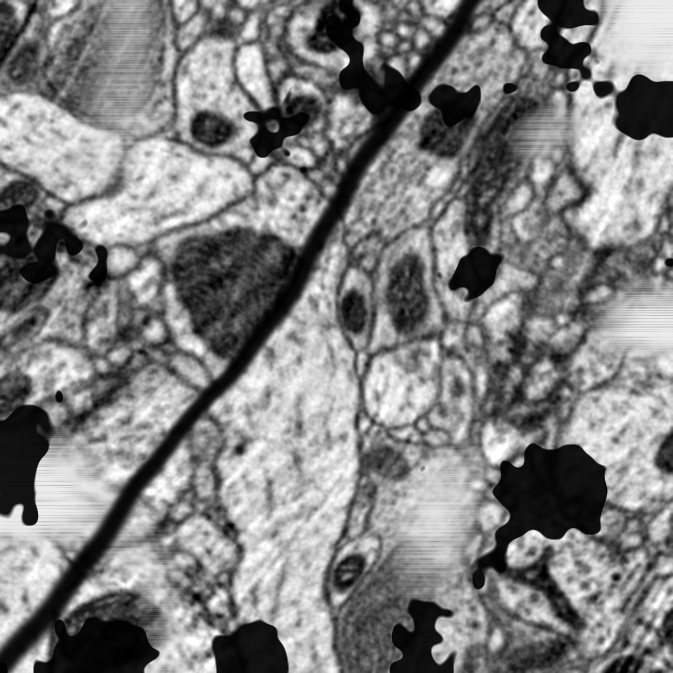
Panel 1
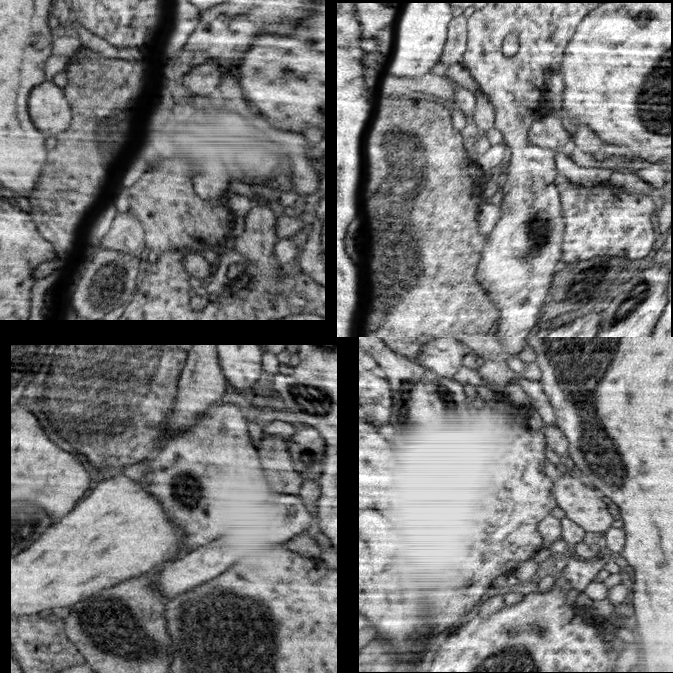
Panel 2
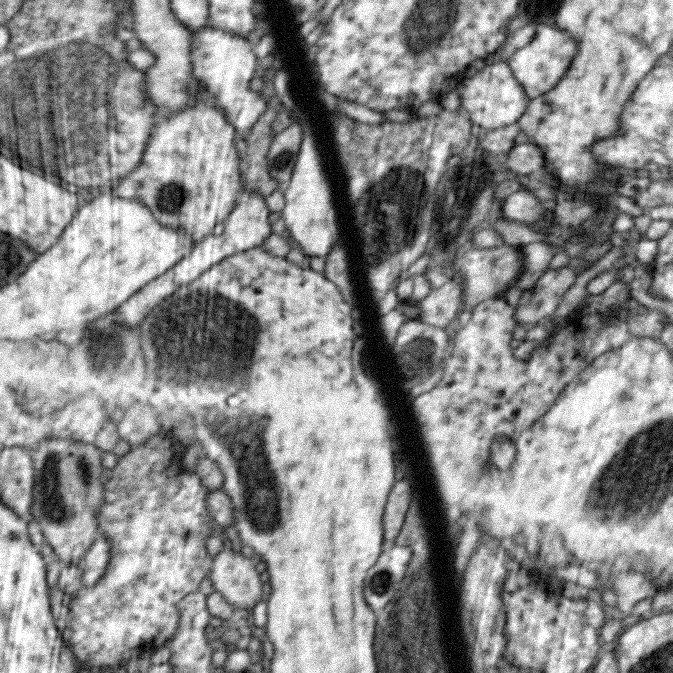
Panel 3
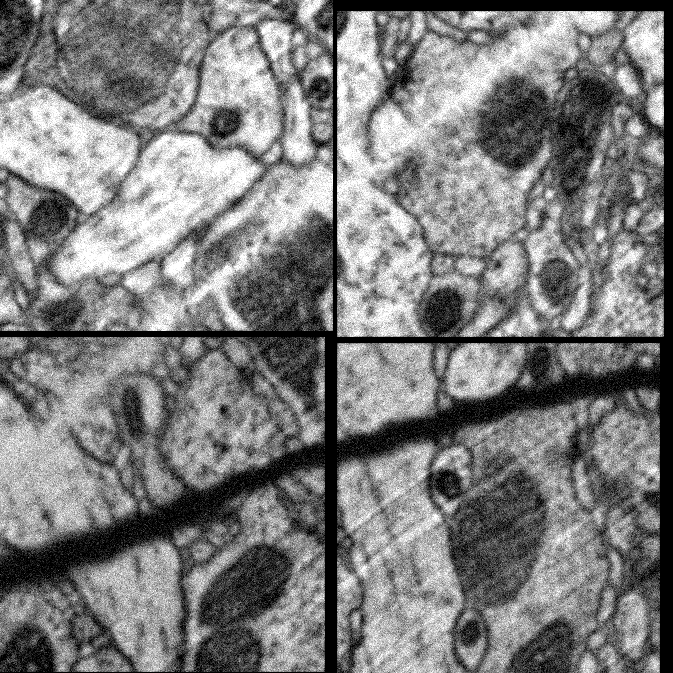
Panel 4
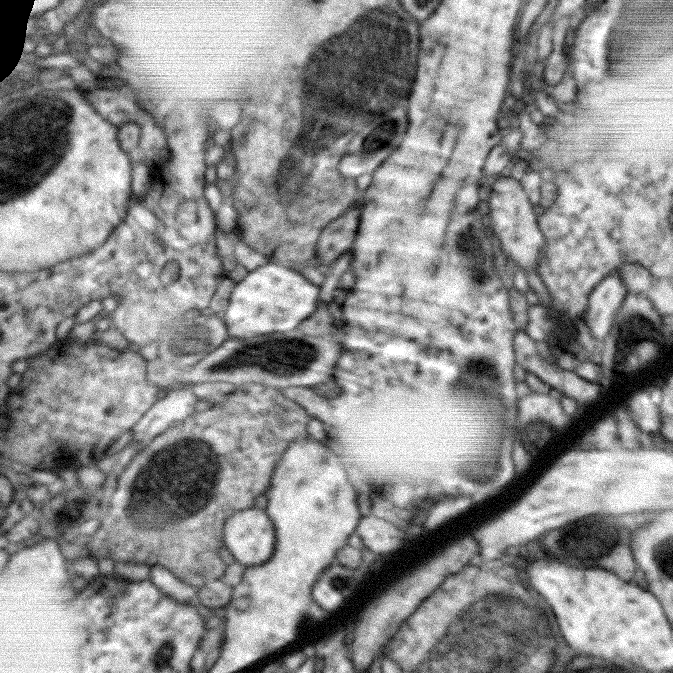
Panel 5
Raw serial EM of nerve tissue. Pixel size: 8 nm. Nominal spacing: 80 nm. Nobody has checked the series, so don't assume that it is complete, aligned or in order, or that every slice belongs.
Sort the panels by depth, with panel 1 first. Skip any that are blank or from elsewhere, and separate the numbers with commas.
1, 4, 3, 2, 5

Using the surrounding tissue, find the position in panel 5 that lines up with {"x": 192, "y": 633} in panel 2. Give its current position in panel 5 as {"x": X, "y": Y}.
{"x": 505, "y": 454}

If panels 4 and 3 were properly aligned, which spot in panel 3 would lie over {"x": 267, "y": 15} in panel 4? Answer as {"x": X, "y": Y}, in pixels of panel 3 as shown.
{"x": 240, "y": 86}

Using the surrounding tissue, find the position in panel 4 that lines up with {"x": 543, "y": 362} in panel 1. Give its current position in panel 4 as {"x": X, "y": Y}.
{"x": 625, "y": 330}

